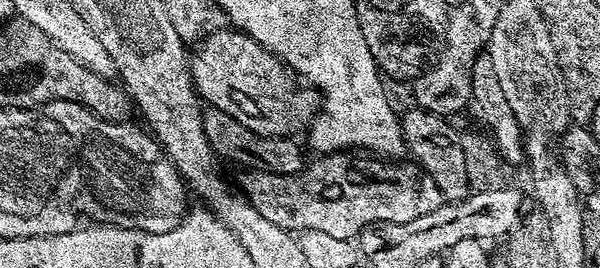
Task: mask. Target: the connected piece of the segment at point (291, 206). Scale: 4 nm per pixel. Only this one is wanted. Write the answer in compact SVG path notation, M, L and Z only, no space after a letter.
M349 152L325 154L314 159L298 174L268 174L262 170L242 173L240 193L245 195L259 216L279 228L290 232L323 232L327 236L350 240L356 239L368 226L378 226L381 222L407 224L407 220L415 220L415 216L427 216L427 212L435 212L435 208L443 205L435 180L427 177L416 165L397 166L401 164L377 156L354 156Z

